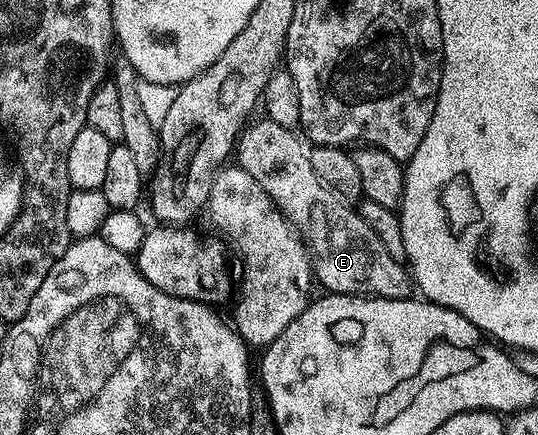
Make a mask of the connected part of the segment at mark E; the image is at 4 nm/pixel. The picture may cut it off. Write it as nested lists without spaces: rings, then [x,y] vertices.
[[[266,118],[254,120],[239,133],[233,149],[234,159],[239,159],[236,160],[238,167],[253,174],[261,190],[269,194],[280,212],[303,237],[303,243],[306,244],[313,261],[314,279],[318,283],[320,280],[327,287],[324,289],[336,296],[373,296],[380,300],[408,299],[413,292],[413,276],[408,265],[391,257],[389,250],[381,246],[381,238],[377,238],[373,230],[369,230],[369,226],[359,217],[358,211],[342,196],[338,196],[328,184],[319,181],[311,165],[308,145],[290,128],[277,126],[277,122]]]

